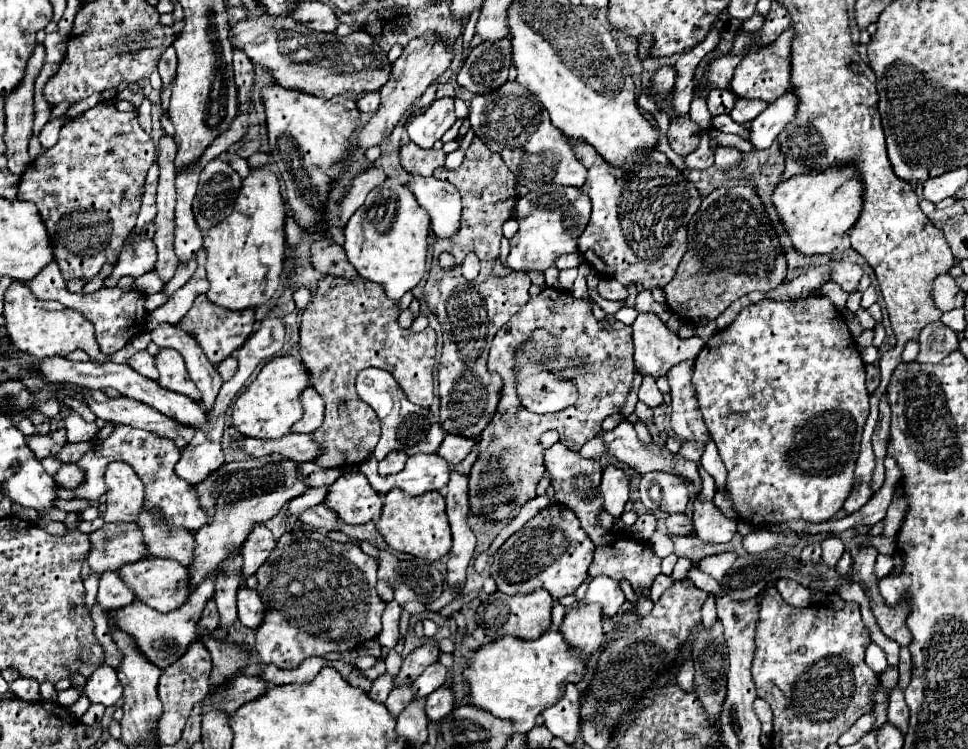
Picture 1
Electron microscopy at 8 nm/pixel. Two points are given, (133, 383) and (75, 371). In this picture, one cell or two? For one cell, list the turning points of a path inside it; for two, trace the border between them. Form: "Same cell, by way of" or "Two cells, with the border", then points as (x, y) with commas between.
Same cell, by way of (123, 378), (83, 380)

